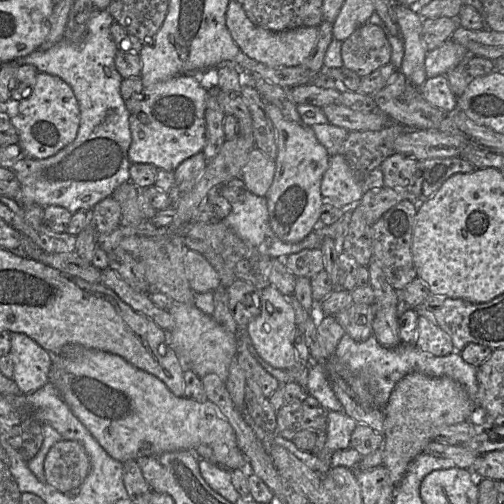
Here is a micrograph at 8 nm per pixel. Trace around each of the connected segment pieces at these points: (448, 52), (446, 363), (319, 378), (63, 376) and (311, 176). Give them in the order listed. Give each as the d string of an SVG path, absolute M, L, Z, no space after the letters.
M451 39L441 46L428 52L425 58L425 71L428 78L446 75L468 55L468 50Z
M345 333L332 356L332 362L340 364L354 375L365 375L375 397L375 407L382 410L388 403L396 384L411 373L421 373L429 377L451 378L465 389L476 404L477 367L465 362L457 351L448 356L438 357L423 352L415 344L400 343L397 347L388 349L380 345L374 334L365 342L356 342Z
M311 362L306 384L306 392L315 397L327 412L342 412L343 407L337 399L326 373L325 364Z
M68 345L53 357L50 381L73 414L89 430L102 448L115 460L125 463L139 457L180 450L194 451L200 445L211 448L215 465L229 471L246 469L247 462L237 446L234 430L218 407L209 400L198 402L175 396L156 376L136 368L122 357L79 345Z
M264 101L266 113L274 127L277 142L275 159L275 175L267 191L266 198L270 226L275 235L284 242L297 243L302 241L320 223L321 208L324 199L321 195L321 181L328 168L330 156L327 149L317 140L311 127L303 123L295 123L286 119L281 111L272 103Z

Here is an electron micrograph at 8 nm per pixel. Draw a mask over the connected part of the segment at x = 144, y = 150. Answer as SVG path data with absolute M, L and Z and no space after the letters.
M177 75L144 87L137 110L131 113L131 145L128 158L133 164L152 164L174 172L179 164L202 152L206 143L205 109L208 85L200 75Z

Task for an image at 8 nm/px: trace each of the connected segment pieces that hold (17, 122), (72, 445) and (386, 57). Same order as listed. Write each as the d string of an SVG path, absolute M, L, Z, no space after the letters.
M39 72L32 93L18 105L18 114L10 118L19 135L19 145L27 157L45 159L55 155L76 138L80 124L79 103L72 88L60 77Z
M61 440L49 450L44 471L46 483L66 494L81 486L90 470L84 446L74 440Z
M365 23L342 42L343 66L365 77L390 63L391 45L383 29Z

